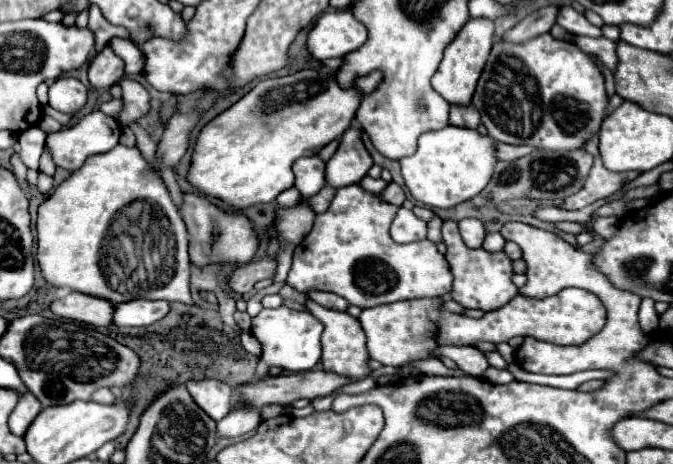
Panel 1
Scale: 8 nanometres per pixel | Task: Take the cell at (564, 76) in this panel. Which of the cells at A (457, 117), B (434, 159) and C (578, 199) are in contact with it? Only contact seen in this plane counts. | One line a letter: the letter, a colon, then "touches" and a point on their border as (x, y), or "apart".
A: touches (477, 111)
B: touches (492, 137)
C: touches (589, 140)

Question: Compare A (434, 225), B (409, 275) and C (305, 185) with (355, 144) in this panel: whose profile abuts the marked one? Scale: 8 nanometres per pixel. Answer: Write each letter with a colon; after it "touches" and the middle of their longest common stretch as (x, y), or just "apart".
A: apart
B: touches (347, 185)
C: touches (324, 174)

